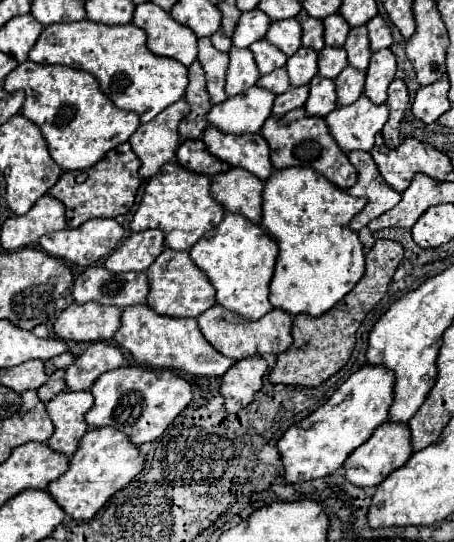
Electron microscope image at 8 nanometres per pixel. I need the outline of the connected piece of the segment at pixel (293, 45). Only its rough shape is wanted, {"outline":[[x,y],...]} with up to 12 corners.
{"outline":[[295,18],[271,22],[265,38],[287,56],[301,48]]}

